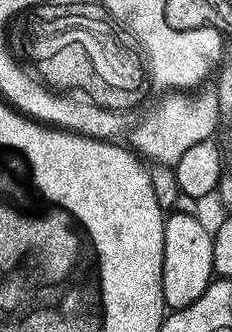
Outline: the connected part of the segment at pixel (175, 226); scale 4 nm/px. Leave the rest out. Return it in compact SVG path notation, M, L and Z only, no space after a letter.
M169 212L165 217L165 225L163 226L163 298L165 299L165 307L169 310L186 308L191 306L191 302L195 302L195 298L199 298L209 289L210 284L215 279L213 271L213 232L210 229L205 229L205 224L201 220L196 220L189 212Z

